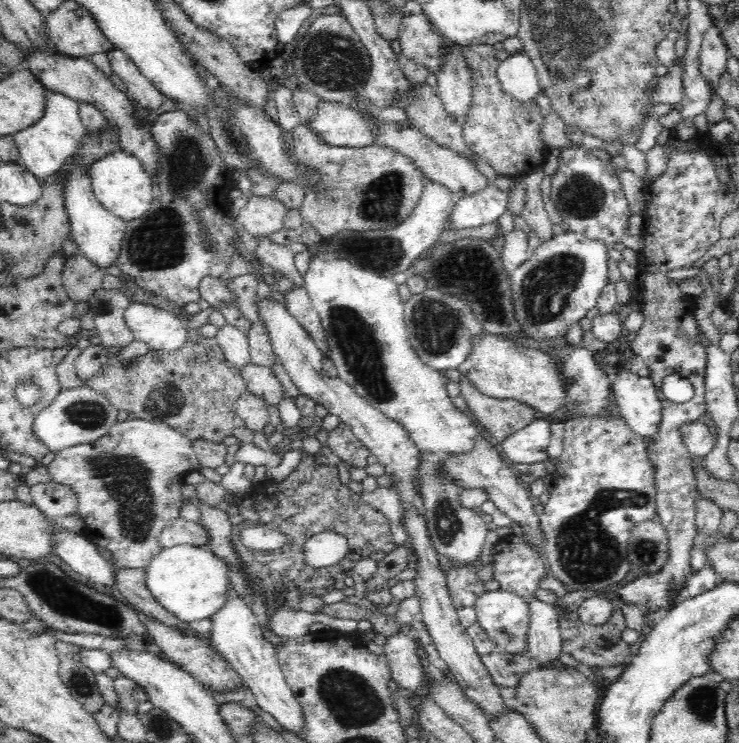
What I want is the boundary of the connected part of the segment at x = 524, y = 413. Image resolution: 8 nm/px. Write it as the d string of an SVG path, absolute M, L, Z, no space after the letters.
M463 376L460 378L461 395L468 404L471 419L492 436L494 444L504 444L514 432L530 426L542 418L538 409L517 400L496 400L479 394Z

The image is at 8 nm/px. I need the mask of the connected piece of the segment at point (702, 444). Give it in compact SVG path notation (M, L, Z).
M706 418L682 423L678 430L690 455L706 457L712 452L715 446L715 431Z

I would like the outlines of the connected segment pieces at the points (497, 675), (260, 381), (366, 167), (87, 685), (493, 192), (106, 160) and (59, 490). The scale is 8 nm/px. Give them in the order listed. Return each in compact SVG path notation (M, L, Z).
M499 651L481 656L487 675L498 687L509 686L514 688L518 684L519 676L529 671L532 661L525 654L502 653Z
M248 361L241 366L241 375L248 391L266 401L266 404L276 406L284 392L280 381L272 375L270 367L258 366Z
M304 124L299 125L293 132L292 138L294 138L294 148L295 154L294 159L298 159L298 163L300 165L308 165L308 167L314 167L316 169L320 169L322 173L326 173L326 175L330 175L330 179L332 179L332 189L334 189L334 202L321 202L321 200L317 200L317 196L311 192L311 190L305 189L305 196L300 206L301 217L303 221L306 221L308 225L314 226L314 229L323 236L323 238L329 237L332 233L342 229L362 229L362 230L380 230L385 229L388 227L396 226L398 223L401 223L406 217L409 212L412 212L412 209L418 204L419 198L421 197L423 191L423 182L422 178L424 178L423 174L413 165L413 162L410 162L408 158L406 158L403 154L398 154L397 152L392 152L389 148L380 148L379 146L374 146L372 144L362 147L362 148L336 148L334 146L326 146L319 140L319 138L312 133L312 131L308 131Z
M56 642L56 648L62 682L90 714L98 712L104 706L104 699L98 690L95 672L79 661L77 652L80 646Z
M488 184L471 195L457 198L456 206L452 209L454 229L484 226L498 221L508 210L508 192L494 184Z
M114 150L91 164L90 178L95 199L111 216L125 223L140 218L152 204L153 184L135 156L128 156L120 150Z
M50 481L29 487L32 504L46 517L61 519L78 512L78 497L68 486Z

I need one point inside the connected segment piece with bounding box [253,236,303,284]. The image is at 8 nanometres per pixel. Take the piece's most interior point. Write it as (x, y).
(279, 257)

